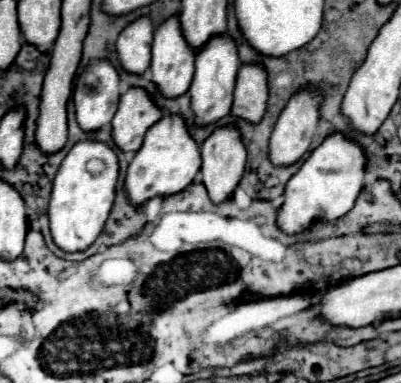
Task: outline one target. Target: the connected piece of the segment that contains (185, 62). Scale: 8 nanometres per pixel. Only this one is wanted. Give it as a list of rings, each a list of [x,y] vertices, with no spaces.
[[[169,17],[155,29],[151,81],[163,97],[175,99],[189,91],[193,79],[195,53],[181,35],[179,19]]]

